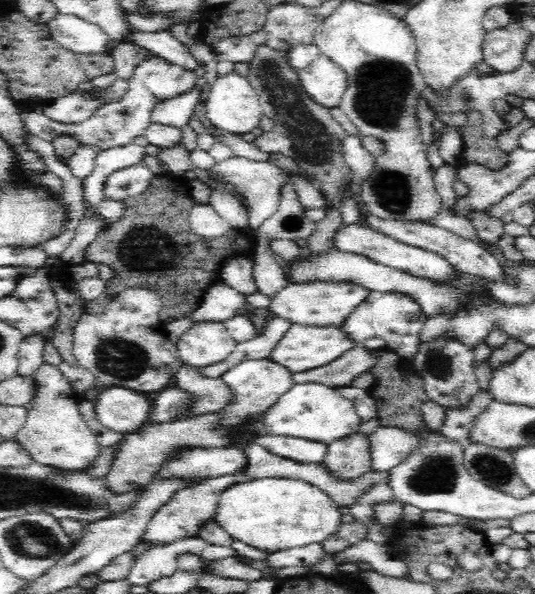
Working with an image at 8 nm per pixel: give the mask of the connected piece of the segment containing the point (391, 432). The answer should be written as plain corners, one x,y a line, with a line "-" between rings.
381,426
368,437
371,472
387,474
417,445
421,435

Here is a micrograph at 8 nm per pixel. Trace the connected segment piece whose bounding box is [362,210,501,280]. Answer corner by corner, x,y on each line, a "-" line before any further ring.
368,210
362,215
364,216
364,222
372,226
374,230
398,242
437,252
440,256
448,259
456,271
478,273
478,275
484,275
487,278
493,278
493,280
494,278
500,278
501,265
499,260
486,247
474,240
462,238
448,229
434,226
426,221
380,217
372,214
372,212

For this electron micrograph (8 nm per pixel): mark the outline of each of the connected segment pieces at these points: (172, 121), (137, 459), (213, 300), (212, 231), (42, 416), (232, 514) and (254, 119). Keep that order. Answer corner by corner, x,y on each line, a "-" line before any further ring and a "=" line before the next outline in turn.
198,78
199,88
194,92
188,92
184,96
178,96
174,100
166,100
158,104
152,112
152,122
169,124
172,126
187,126
190,118
194,116
199,91
206,84
205,78
=
210,413
178,421
160,421
152,425
145,425
136,432
128,433
124,438
124,444
114,454
114,459
110,464
111,467
107,475
111,482
111,488
117,492
126,492
126,490
138,488
138,485
147,486
151,482
157,466
174,445
190,443
204,447
227,446
227,440
213,432
213,422
216,419
215,413
=
215,280
201,296
198,308
192,313
192,317
196,321
218,319
223,323
223,320
240,306
239,293
=
209,204
195,206
189,215
189,227
200,238
212,240
212,238
224,238
230,230
222,217
220,217
=
44,363
33,375
36,379
36,396
25,405
29,410
28,418
15,441
28,452
29,458
44,466
90,473
104,456
104,449
84,420
79,407
81,395
76,393
72,388
72,381
57,366
=
263,479
233,486
220,503
215,520
236,540
267,555
323,544
345,524
341,506
319,486
293,479
=
238,72
228,77
219,77
216,80
215,86
206,100
205,107
206,118
215,128
220,128
220,130
238,137
250,134
258,127
263,115
258,93
250,85
249,80
240,77

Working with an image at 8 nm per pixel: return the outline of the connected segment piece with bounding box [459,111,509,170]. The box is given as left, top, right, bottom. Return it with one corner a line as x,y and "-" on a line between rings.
467,112
462,137
461,163
478,163
492,170
500,170
508,163
509,154
500,149
496,136
484,132
484,113

